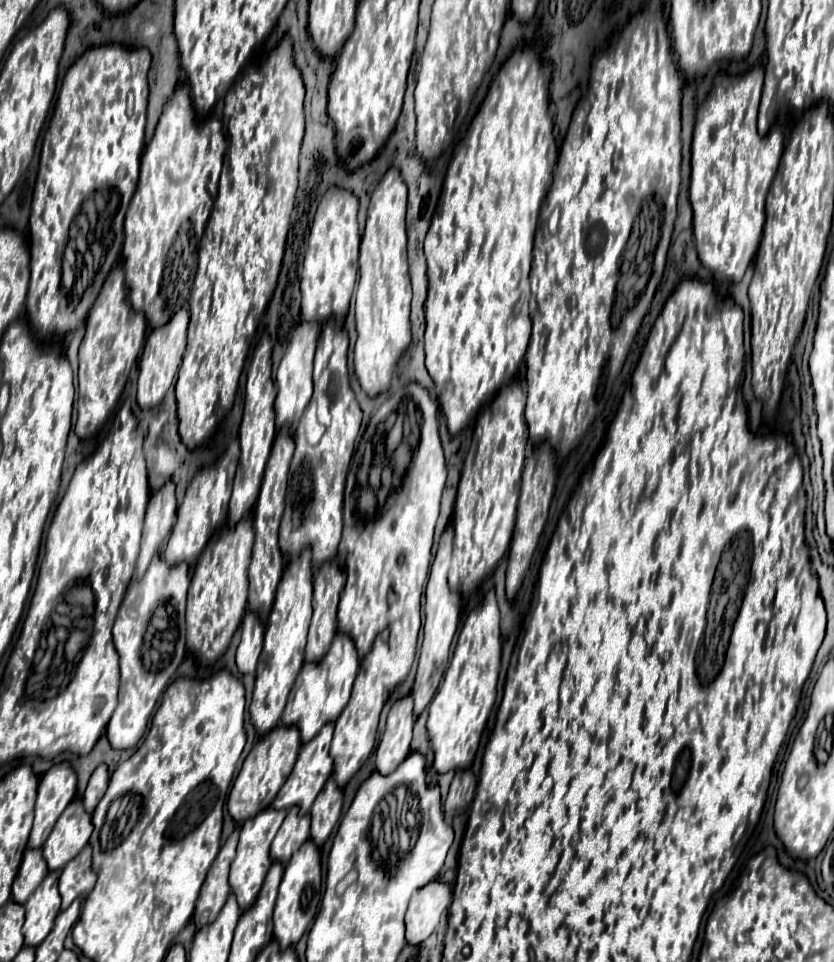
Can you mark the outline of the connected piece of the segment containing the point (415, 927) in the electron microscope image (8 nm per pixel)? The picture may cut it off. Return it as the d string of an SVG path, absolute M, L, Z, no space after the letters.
M433 880L423 888L415 890L407 914L407 942L421 944L439 924L441 914L451 904L451 886L441 880Z

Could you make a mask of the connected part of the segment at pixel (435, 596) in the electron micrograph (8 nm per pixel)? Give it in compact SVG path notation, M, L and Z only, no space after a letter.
M447 524L441 540L439 540L439 548L431 566L431 574L429 574L429 582L427 582L427 590L425 590L425 624L423 624L423 646L421 646L421 654L419 654L419 666L417 666L417 676L415 676L415 684L411 690L411 696L415 700L415 714L419 716L425 706L431 702L443 672L447 668L447 660L449 660L449 646L453 642L453 636L457 632L459 626L459 612L461 612L461 596L457 592L451 592L449 584L447 584L447 572L449 572L449 560L451 560L451 542L453 542L453 524Z

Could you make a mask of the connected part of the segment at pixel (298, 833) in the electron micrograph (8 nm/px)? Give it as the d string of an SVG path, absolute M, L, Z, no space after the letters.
M293 806L287 812L287 816L285 816L285 820L283 820L273 844L271 844L271 858L279 860L281 864L287 864L287 858L291 858L291 854L307 838L309 838L309 814L301 816L299 808Z

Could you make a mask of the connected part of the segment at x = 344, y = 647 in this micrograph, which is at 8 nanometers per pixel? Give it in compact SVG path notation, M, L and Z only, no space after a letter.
M337 632L331 642L331 648L319 662L305 662L301 666L295 686L287 698L287 706L283 710L281 722L285 722L287 726L289 724L297 726L303 742L311 740L321 730L323 724L335 722L335 718L339 718L343 706L349 702L357 668L359 668L359 656L357 656L353 640L347 634Z

